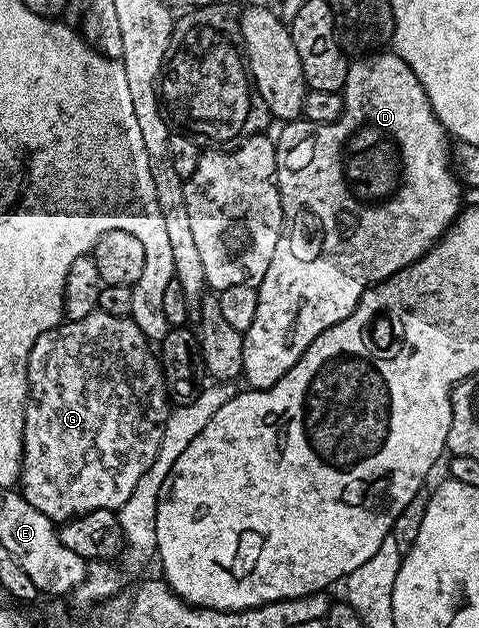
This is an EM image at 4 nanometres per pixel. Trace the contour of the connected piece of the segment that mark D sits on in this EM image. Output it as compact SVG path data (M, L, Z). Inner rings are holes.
M380 51L370 54L365 57L352 60L347 66L347 82L342 87L343 95L343 116L338 117L333 123L317 123L316 121L309 121L306 119L300 119L298 121L292 121L284 124L283 129L277 136L275 141L275 183L279 187L279 198L281 199L281 207L283 208L283 230L281 235L277 239L277 251L273 251L273 260L269 263L269 271L265 271L265 279L257 286L257 311L253 318L248 330L245 330L243 334L243 346L245 347L245 359L243 360L243 375L242 380L248 381L246 384L252 389L268 389L273 387L273 383L277 383L277 379L284 377L297 363L297 359L301 359L301 355L305 355L305 351L309 347L309 343L313 343L313 339L317 339L317 335L321 335L321 331L325 331L329 327L333 327L337 323L341 323L341 319L348 317L353 311L353 307L357 307L357 303L361 299L361 295L365 295L365 291L370 289L372 285L381 283L385 279L389 279L397 271L401 271L405 267L409 267L415 261L426 255L430 249L433 248L436 241L443 238L443 234L450 229L456 217L461 212L461 204L459 205L459 189L461 190L461 181L457 176L456 170L453 168L452 158L449 156L449 149L447 153L447 141L449 142L449 134L444 128L444 125L437 120L433 107L429 103L427 98L427 92L425 87L421 87L421 83L417 79L417 75L413 75L413 71L409 67L409 63L405 63L405 59L401 59L393 51Z

